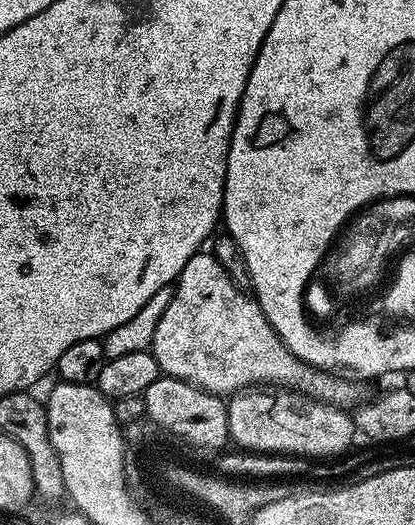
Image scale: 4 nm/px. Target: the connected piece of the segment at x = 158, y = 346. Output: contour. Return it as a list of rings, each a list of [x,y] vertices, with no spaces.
[[[212,253],[194,255],[179,273],[172,301],[168,301],[168,309],[164,309],[164,317],[160,317],[160,325],[156,325],[152,350],[159,368],[169,378],[183,379],[185,383],[193,383],[203,391],[212,391],[223,397],[265,385],[270,389],[289,389],[317,402],[331,405],[350,405],[346,403],[354,402],[357,404],[363,398],[360,384],[349,383],[348,380],[338,376],[341,374],[309,367],[305,361],[297,359],[284,346],[276,329],[272,329],[268,317],[264,317],[258,300],[253,294],[237,287],[232,277],[228,277],[224,265],[220,265],[220,261]]]

